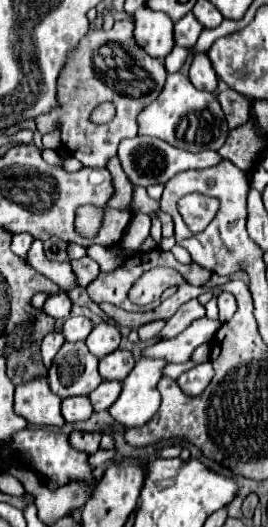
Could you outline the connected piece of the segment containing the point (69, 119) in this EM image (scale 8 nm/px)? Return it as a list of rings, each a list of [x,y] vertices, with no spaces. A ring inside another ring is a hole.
[[[119,20],[111,30],[95,28],[69,52],[69,62],[57,80],[57,106],[35,118],[37,130],[47,134],[61,124],[63,146],[81,164],[103,168],[123,138],[137,136],[137,114],[161,94],[167,70],[161,60],[151,58],[133,38],[133,22]],[[101,102],[115,104],[115,118],[109,124],[93,124],[91,112]]]

